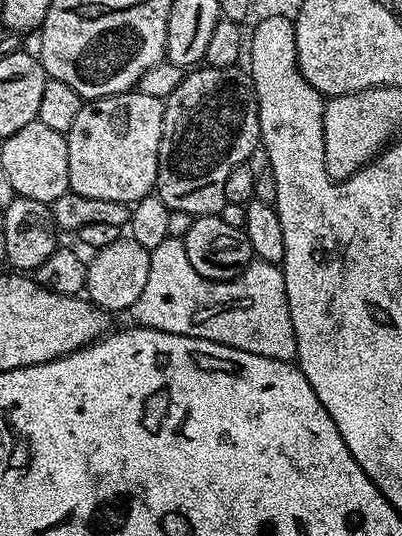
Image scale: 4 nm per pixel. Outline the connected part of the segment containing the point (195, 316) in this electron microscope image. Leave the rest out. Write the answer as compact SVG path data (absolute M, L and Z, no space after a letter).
M167 236L163 243L149 250L147 283L127 313L133 316L132 324L142 329L158 329L175 335L207 339L239 351L251 351L251 355L263 355L267 359L292 362L297 359L295 327L291 327L284 272L278 266L254 259L239 276L230 281L203 279L203 275L191 267L191 259L187 259L185 243L180 237Z

